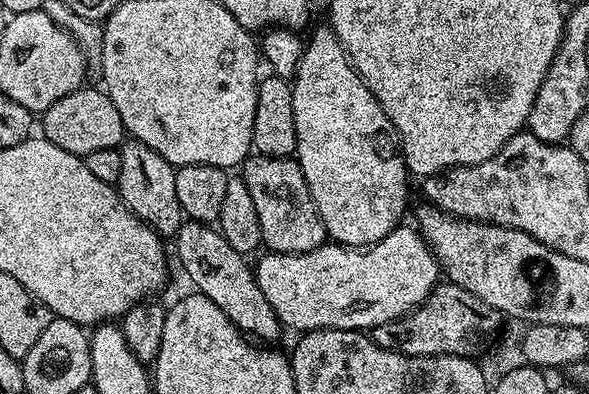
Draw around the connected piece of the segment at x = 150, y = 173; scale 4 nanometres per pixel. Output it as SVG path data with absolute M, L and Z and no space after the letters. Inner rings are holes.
M132 138L126 139L121 145L123 166L119 173L119 182L115 185L121 193L122 202L137 215L144 224L154 228L162 238L176 237L179 226L183 223L183 213L179 206L179 197L175 195L175 168L151 146L143 146L143 142Z

